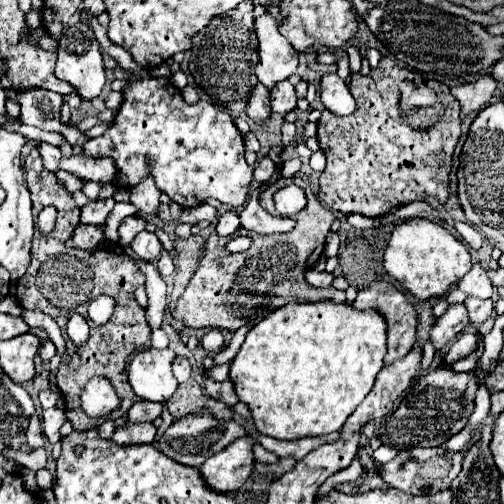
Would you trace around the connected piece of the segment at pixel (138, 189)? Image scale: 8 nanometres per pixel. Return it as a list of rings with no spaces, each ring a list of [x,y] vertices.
[[[144,179],[144,183],[130,189],[130,203],[148,217],[156,217],[160,209],[160,191],[152,183],[152,179]]]

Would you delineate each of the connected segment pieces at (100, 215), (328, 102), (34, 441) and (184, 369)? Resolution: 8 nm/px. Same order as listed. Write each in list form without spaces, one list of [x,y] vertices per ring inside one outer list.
[[[104,199],[104,201],[98,201],[98,203],[88,203],[82,207],[82,213],[80,213],[80,223],[82,225],[104,225],[106,217],[110,215],[112,207],[114,207],[114,199]]]
[[[326,73],[320,85],[320,99],[332,115],[350,115],[356,109],[352,93],[336,73]]]
[[[34,413],[34,415],[30,417],[28,429],[26,429],[26,439],[28,439],[28,443],[30,443],[34,449],[44,445],[44,435],[42,435],[42,427],[40,427],[40,415],[38,415],[38,413]]]
[[[176,357],[172,369],[174,369],[174,377],[176,377],[180,383],[184,383],[184,381],[190,377],[190,371],[192,371],[190,361],[184,359],[184,357]]]

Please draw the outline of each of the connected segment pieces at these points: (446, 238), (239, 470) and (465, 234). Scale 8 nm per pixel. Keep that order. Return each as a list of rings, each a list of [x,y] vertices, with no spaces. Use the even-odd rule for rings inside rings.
[[[410,219],[396,225],[384,251],[384,271],[418,301],[446,297],[448,291],[470,271],[470,267],[472,261],[468,247],[450,231],[426,219]]]
[[[248,435],[228,445],[224,451],[212,455],[208,461],[200,465],[200,475],[208,489],[216,493],[232,493],[238,491],[252,473],[254,439]]]
[[[455,220],[454,223],[457,232],[462,237],[462,241],[466,241],[468,247],[472,247],[472,249],[480,249],[482,247],[482,237],[480,237],[480,233],[472,225],[458,220]]]

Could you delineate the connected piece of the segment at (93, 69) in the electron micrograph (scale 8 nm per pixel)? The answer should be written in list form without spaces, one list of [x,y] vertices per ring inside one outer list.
[[[76,21],[76,25],[72,25],[68,31],[62,33],[60,43],[58,43],[58,61],[56,61],[54,75],[58,79],[68,81],[76,89],[80,99],[84,99],[84,101],[90,101],[90,99],[94,99],[94,97],[98,97],[102,93],[102,87],[106,83],[106,79],[104,79],[104,63],[102,63],[98,41],[92,35],[88,23]]]

